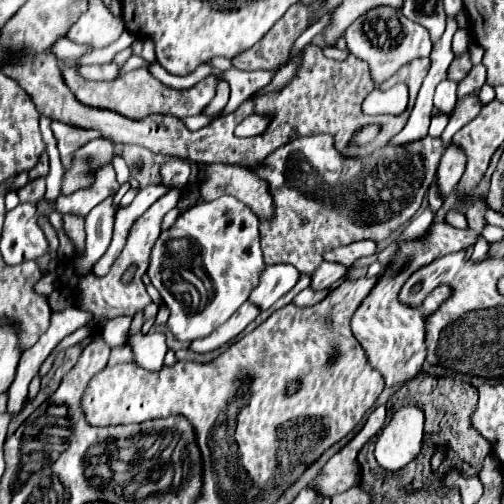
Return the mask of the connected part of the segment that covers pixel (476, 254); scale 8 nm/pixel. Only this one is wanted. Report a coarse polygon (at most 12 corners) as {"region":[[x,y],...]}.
{"region":[[479,236],[471,259],[482,262],[490,256],[489,244]]}

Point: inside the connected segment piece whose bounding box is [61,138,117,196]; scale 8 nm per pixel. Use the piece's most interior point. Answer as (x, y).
(99, 152)

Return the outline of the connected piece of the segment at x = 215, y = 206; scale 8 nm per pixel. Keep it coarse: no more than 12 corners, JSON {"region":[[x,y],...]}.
{"region":[[195,204],[147,276],[189,344],[227,322],[263,270],[257,214]]}

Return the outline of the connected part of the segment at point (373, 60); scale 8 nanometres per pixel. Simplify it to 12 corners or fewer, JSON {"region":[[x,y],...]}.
{"region":[[381,6],[345,30],[377,84],[431,54],[423,26]]}

